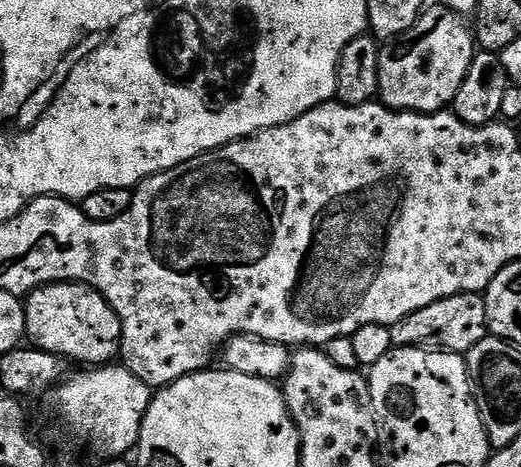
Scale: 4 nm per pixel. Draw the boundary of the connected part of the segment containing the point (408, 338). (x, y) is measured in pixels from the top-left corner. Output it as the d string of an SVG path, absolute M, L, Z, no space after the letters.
M461 293L440 299L432 303L432 307L420 307L420 311L412 311L412 315L390 326L390 334L398 347L429 347L435 351L465 355L488 335L485 296L481 293Z

